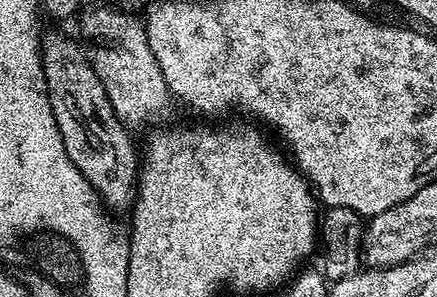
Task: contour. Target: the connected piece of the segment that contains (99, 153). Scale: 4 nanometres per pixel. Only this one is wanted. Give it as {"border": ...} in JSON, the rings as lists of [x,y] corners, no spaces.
{"border":[[[51,31],[42,36],[41,54],[49,105],[53,109],[61,139],[65,141],[69,161],[77,165],[85,181],[89,181],[98,193],[104,208],[112,212],[130,212],[135,205],[141,155],[138,150],[135,152],[132,132],[113,113],[105,85],[101,85],[97,73],[93,73],[88,52],[82,51],[69,36]]]}

